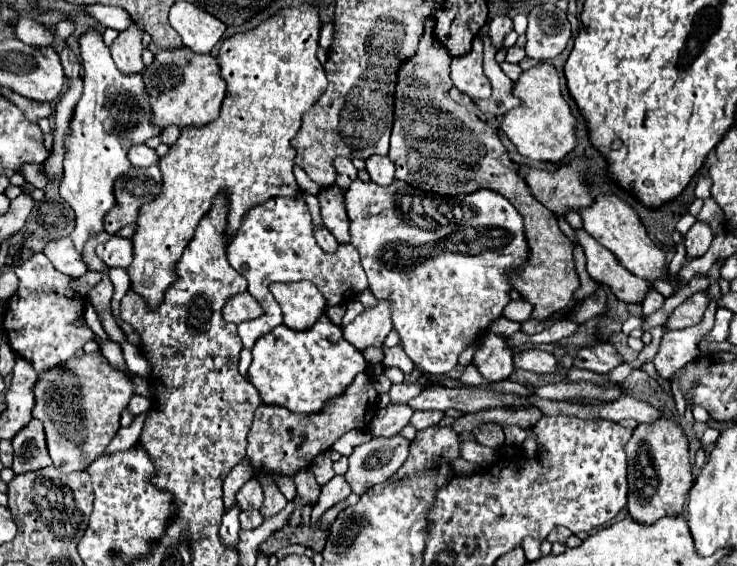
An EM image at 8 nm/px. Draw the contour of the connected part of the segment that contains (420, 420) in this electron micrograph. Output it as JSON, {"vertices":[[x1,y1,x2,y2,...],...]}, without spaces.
{"vertices":[[415,412,411,416,411,424,417,428,417,430,423,430,423,428,429,428,429,426,435,426,439,424,443,418,443,412]]}

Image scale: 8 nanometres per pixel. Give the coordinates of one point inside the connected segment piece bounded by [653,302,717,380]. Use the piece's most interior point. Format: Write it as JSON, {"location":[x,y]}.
{"location":[678,347]}

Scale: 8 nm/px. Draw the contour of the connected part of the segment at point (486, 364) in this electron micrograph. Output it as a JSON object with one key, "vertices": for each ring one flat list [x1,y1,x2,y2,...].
{"vertices":[[487,332,483,336,483,344,477,348,473,356,473,362,477,362,477,368,487,382,505,380,513,372,513,346,509,346,507,340,507,336]]}

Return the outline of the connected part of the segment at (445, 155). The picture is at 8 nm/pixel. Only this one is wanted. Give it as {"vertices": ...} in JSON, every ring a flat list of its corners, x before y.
{"vertices":[[433,16,425,22,425,32,421,34,415,56,407,58,397,74,395,124,389,148,389,158,397,166,395,178,437,194,465,194,477,188,491,188,503,194,523,216,525,236,531,248,529,262,515,272,513,288,535,306,533,318,543,320,553,312,573,308,573,292,579,288,579,276,575,272,571,240,559,230,555,214,535,200,497,132,477,114,451,100,451,56,435,42,431,30,435,30]]}

